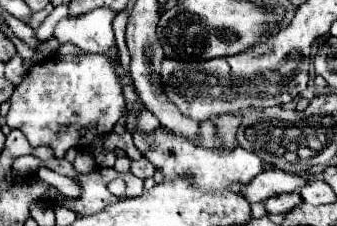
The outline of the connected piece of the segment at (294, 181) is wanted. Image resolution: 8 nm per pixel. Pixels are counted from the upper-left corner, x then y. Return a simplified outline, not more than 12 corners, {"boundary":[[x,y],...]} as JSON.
{"boundary":[[280,169],[264,171],[242,187],[250,203],[280,193],[298,193],[304,177]]}

